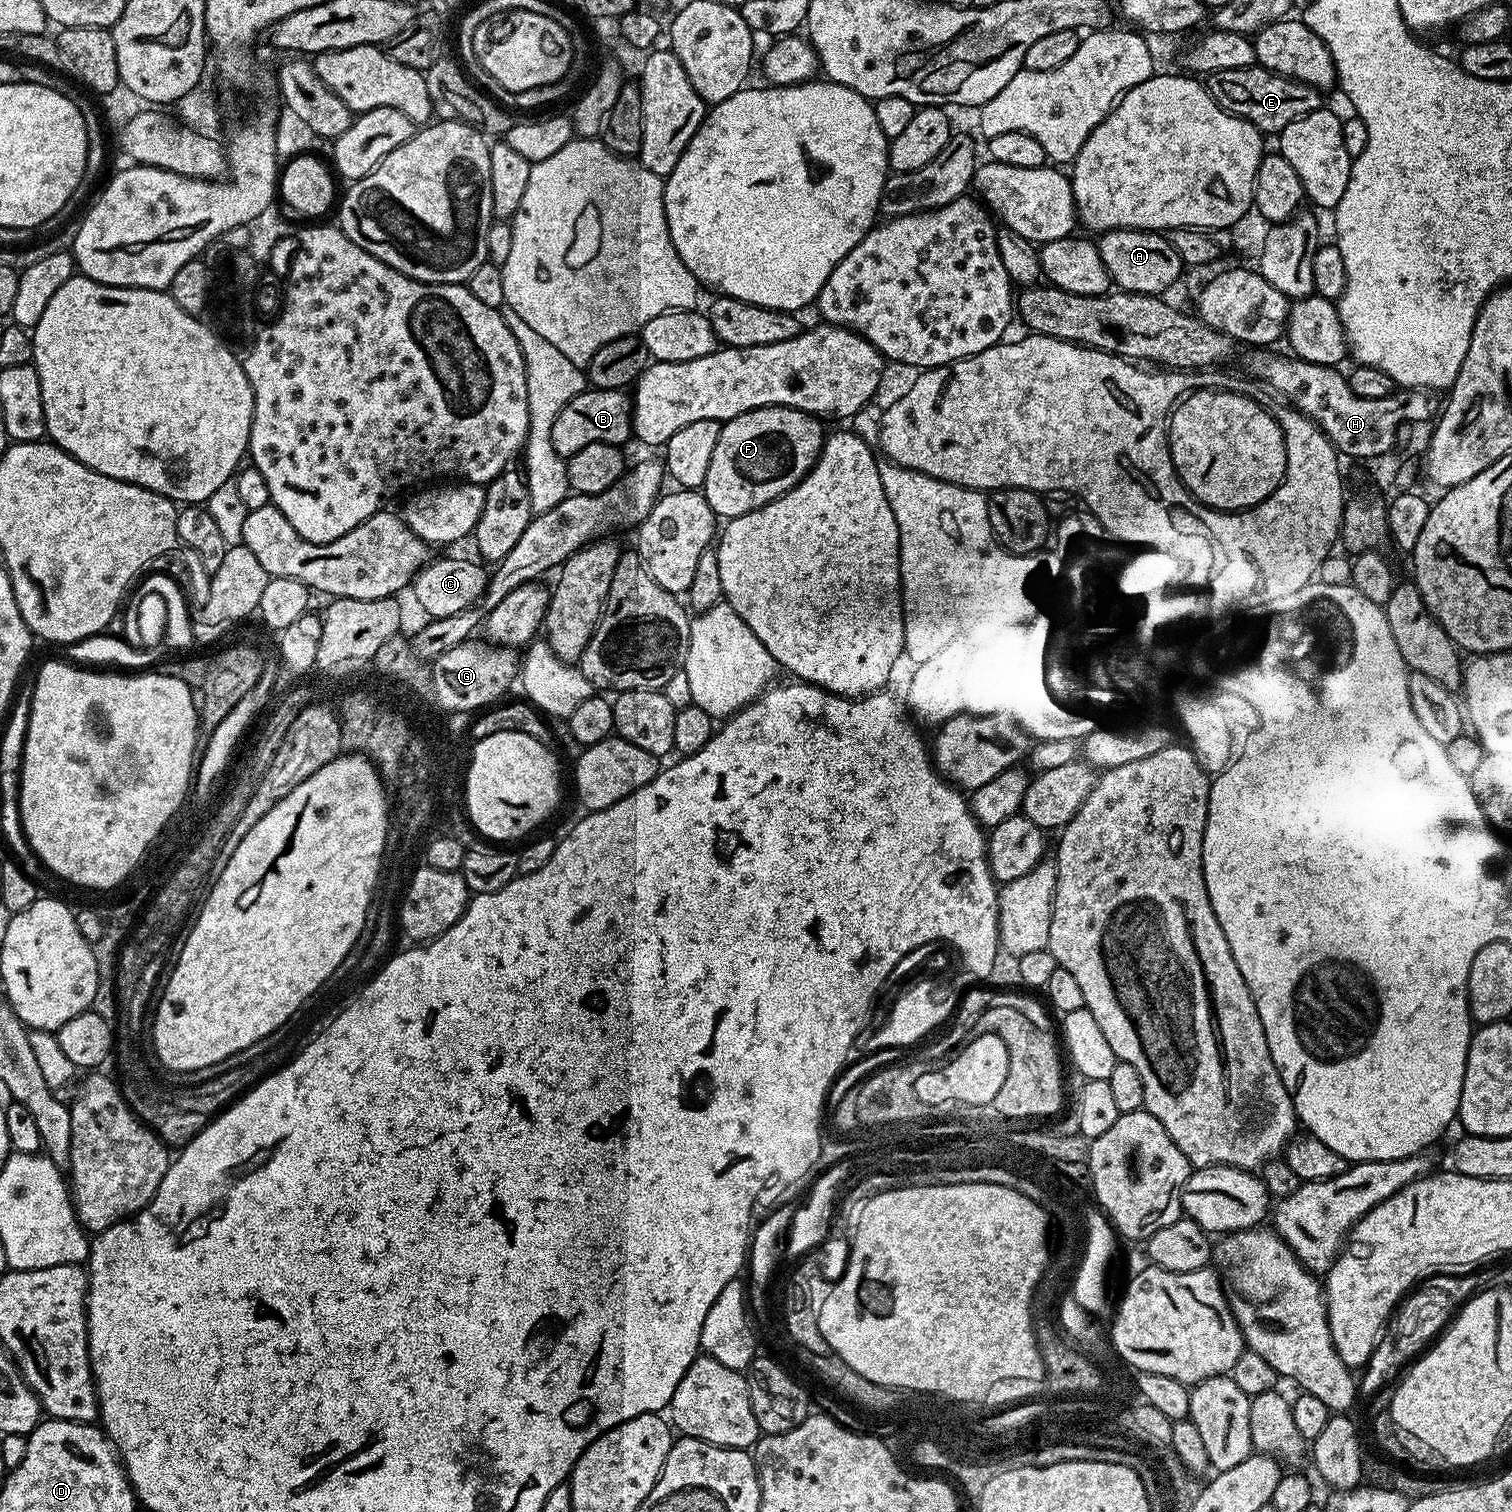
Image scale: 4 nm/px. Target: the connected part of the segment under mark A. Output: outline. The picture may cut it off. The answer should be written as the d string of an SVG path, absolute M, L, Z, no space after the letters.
M1119 228L1103 233L1098 247L1102 254L1102 264L1106 266L1108 277L1122 292L1140 292L1142 295L1164 294L1168 287L1186 268L1185 262L1174 250L1167 235L1150 232L1143 228Z

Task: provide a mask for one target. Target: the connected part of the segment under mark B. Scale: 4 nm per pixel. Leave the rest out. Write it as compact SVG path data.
M592 388L579 392L562 406L554 419L550 442L554 444L554 450L560 457L567 458L578 454L582 446L590 446L594 442L624 446L633 436L632 401L629 393L618 388Z

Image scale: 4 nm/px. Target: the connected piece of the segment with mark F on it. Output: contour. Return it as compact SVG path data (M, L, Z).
M782 406L755 408L746 414L738 414L733 420L723 421L718 446L714 446L710 470L706 470L706 482L702 489L706 502L717 517L731 518L753 512L790 491L815 466L820 456L826 439L826 431L820 424L823 423L808 412Z

